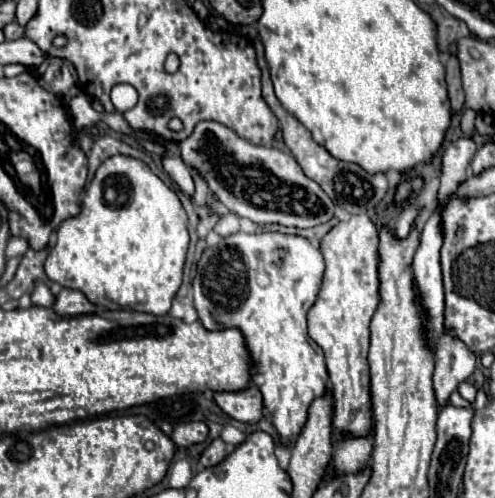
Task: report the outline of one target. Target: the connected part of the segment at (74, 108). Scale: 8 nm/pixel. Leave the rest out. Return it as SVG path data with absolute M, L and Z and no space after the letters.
M79 93L77 97L71 99L69 111L71 111L71 119L73 119L73 125L77 131L101 121L101 115L89 105L89 99L83 93Z

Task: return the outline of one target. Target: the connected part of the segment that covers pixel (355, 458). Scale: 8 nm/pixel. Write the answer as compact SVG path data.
M347 437L343 441L339 441L335 445L333 451L333 467L339 473L357 473L359 469L363 469L371 457L371 449L373 449L373 439L363 437L363 439L355 439L355 437Z

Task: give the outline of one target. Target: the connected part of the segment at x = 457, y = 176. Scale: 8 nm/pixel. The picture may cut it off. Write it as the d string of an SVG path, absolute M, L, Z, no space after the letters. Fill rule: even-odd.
M459 139L451 147L447 147L443 155L443 175L441 175L441 187L437 193L437 199L443 199L445 195L451 195L461 181L467 177L467 167L477 151L475 141Z

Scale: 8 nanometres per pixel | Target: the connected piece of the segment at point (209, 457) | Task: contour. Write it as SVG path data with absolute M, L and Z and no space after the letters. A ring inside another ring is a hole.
M215 439L215 441L203 451L203 455L201 455L201 465L203 465L203 467L215 467L215 465L217 465L221 459L225 459L233 449L235 449L233 445L227 445L227 443L223 443L221 439Z

